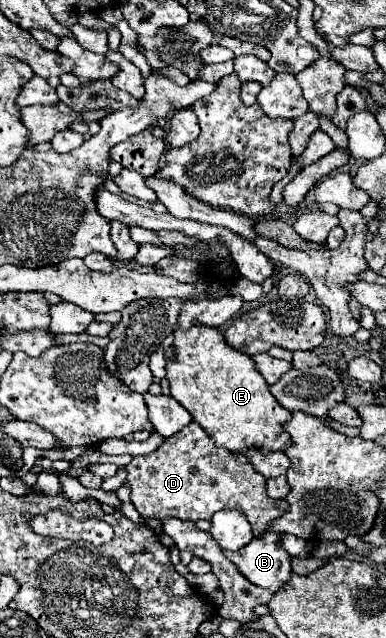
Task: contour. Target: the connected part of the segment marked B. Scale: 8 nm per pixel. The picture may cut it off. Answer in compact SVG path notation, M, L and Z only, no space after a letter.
M267 533L239 551L223 553L251 583L267 587L273 593L287 585L293 575L291 557L281 545L281 533Z

